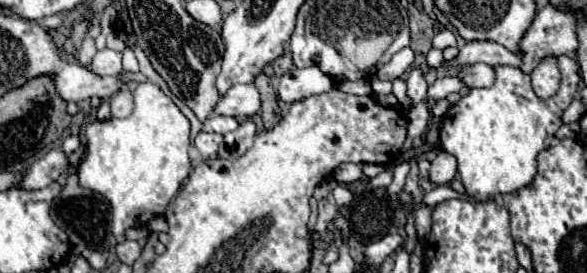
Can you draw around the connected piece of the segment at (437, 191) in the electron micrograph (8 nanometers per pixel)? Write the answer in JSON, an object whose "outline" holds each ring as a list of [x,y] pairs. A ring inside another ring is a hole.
{"outline":[[[441,185],[425,193],[423,195],[423,203],[429,206],[435,206],[443,201],[455,198],[461,198],[470,202],[473,201],[473,198],[466,193],[460,196],[460,194],[454,191],[449,185]]]}

